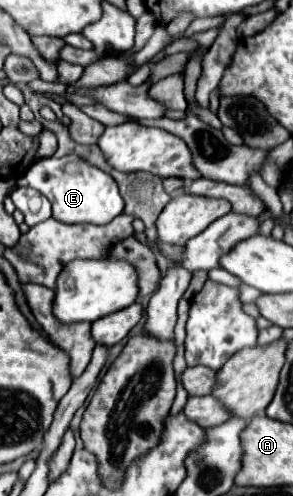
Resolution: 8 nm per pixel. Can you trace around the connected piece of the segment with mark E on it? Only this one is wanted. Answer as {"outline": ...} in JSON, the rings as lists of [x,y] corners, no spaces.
{"outline":[[[71,153],[65,157],[47,157],[37,161],[19,181],[17,185],[27,185],[41,191],[51,207],[53,217],[61,223],[93,223],[105,225],[119,213],[123,213],[123,197],[119,187],[111,175],[101,171],[99,167],[83,161],[83,157]]]}

